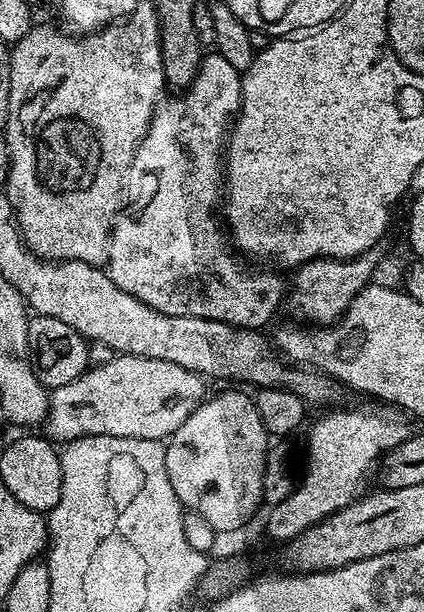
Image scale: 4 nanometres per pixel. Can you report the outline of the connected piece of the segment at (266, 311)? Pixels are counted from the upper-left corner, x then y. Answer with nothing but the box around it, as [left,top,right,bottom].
[106,53,286,331]

